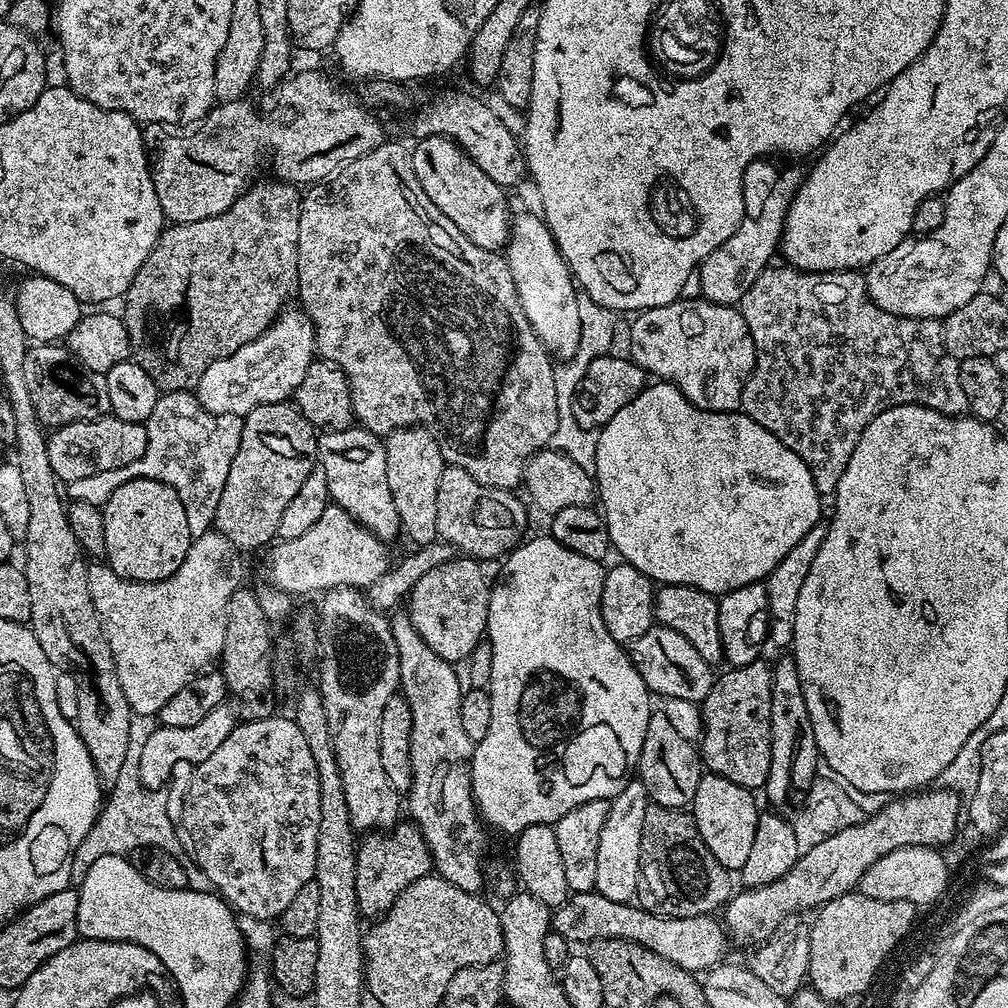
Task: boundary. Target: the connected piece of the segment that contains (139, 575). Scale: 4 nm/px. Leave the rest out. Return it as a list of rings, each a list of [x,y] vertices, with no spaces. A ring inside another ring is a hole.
[[[141,478],[118,486],[114,491],[107,493],[106,499],[108,501],[102,504],[100,518],[101,538],[104,540],[102,556],[107,567],[124,580],[164,580],[167,578],[188,551],[190,543],[186,512],[182,510],[182,504],[176,492],[160,480]]]

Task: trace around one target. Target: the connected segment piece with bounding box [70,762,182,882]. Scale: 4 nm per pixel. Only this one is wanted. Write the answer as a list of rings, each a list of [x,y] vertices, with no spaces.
[[[126,762],[118,774],[116,784],[107,793],[94,826],[88,831],[86,838],[82,838],[82,842],[70,857],[71,879],[79,882],[86,870],[90,870],[94,862],[98,862],[98,858],[132,854],[128,852],[135,848],[168,852],[179,857],[182,849],[176,837],[174,816],[170,808],[168,812],[168,800],[162,793],[160,790],[146,788],[140,781],[135,763]]]

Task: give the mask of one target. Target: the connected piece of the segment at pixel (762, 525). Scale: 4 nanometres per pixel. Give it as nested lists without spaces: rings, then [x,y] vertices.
[[[663,382],[649,383],[640,391],[610,422],[599,429],[597,438],[597,458],[598,466],[597,478],[600,479],[602,492],[598,496],[599,502],[604,503],[602,515],[604,525],[608,528],[608,539],[611,547],[620,551],[619,559],[623,563],[634,566],[642,570],[657,585],[685,584],[691,588],[697,588],[703,592],[709,592],[711,596],[721,597],[726,592],[733,592],[739,588],[744,588],[747,584],[755,584],[763,581],[810,534],[810,530],[816,524],[821,523],[820,517],[820,493],[814,486],[814,478],[810,470],[804,467],[802,458],[794,454],[794,450],[782,443],[770,430],[758,426],[750,417],[735,412],[708,412],[705,408],[694,406],[684,395],[682,395],[673,384]]]

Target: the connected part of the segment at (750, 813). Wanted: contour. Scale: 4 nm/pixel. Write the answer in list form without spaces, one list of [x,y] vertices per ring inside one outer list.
[[[704,774],[700,777],[698,790],[690,805],[690,815],[704,839],[707,855],[723,868],[739,870],[746,866],[750,845],[754,843],[754,830],[762,815],[761,809],[756,809],[756,800],[752,796],[755,795],[749,789],[721,776]]]

